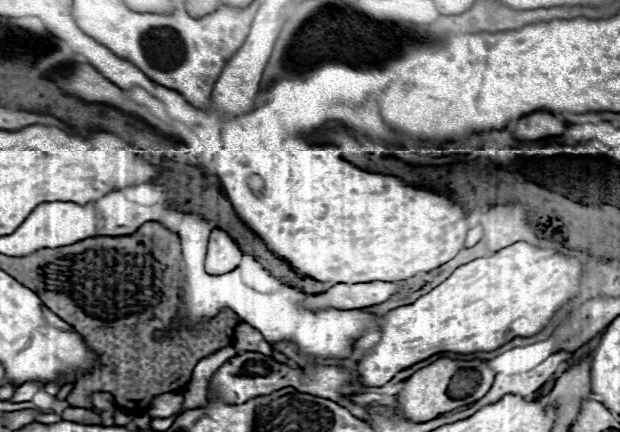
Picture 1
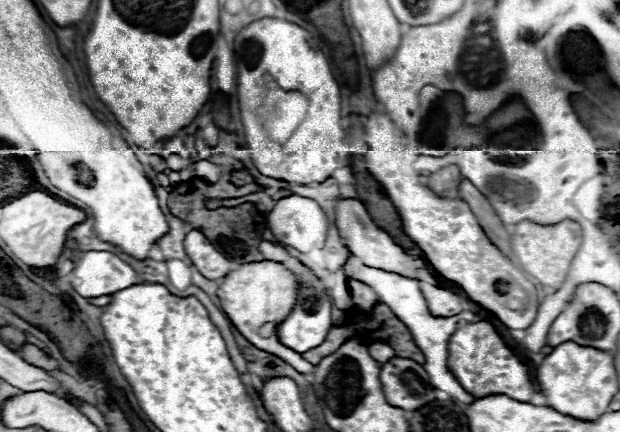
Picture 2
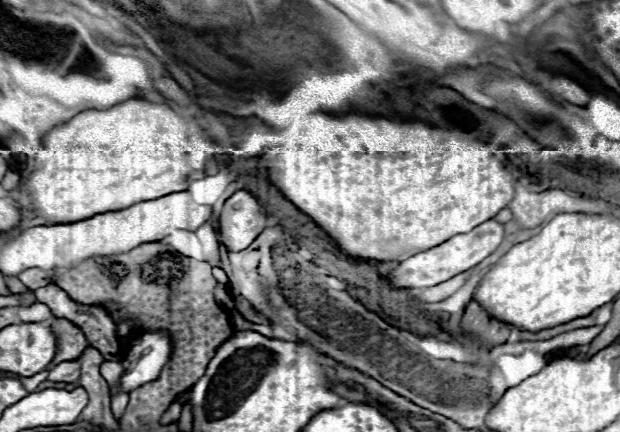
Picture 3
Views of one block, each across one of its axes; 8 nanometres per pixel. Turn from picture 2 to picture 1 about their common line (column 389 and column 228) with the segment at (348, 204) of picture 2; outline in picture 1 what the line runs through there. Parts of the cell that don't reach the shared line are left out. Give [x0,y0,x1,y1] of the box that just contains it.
[206,230,242,274]

